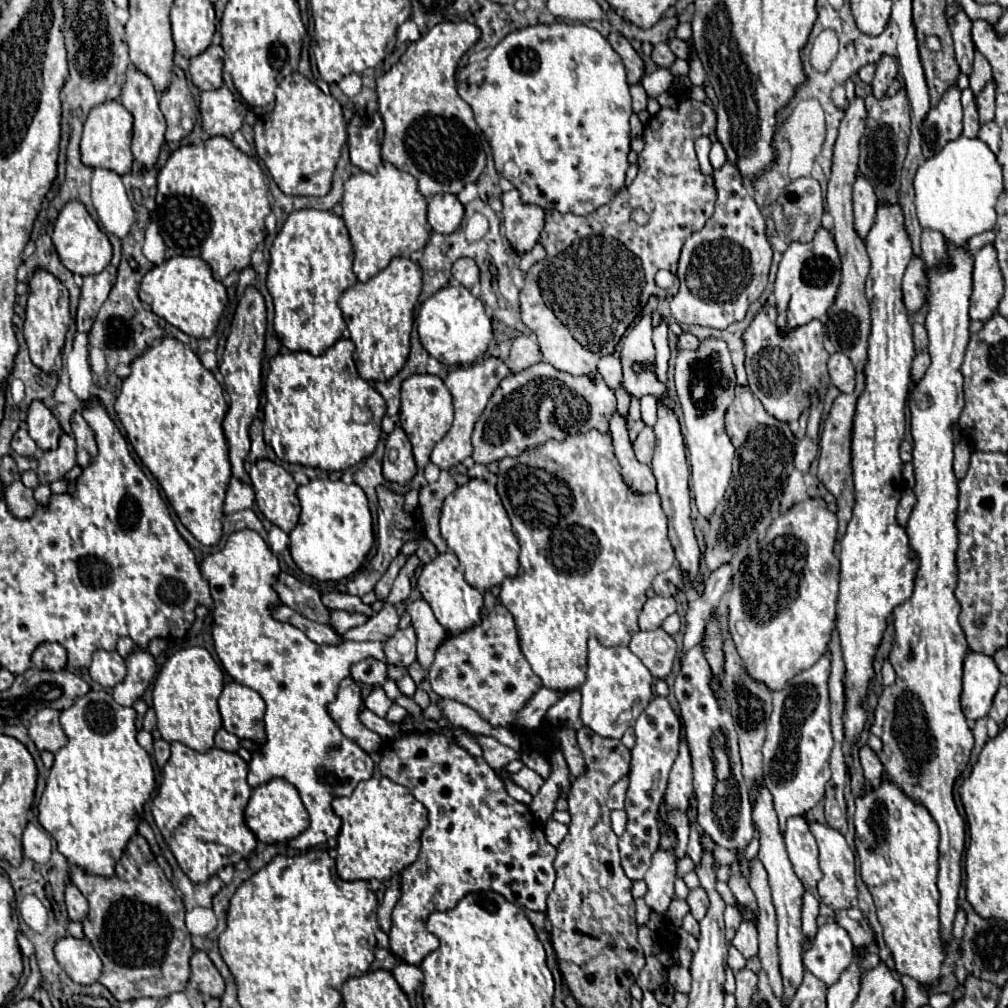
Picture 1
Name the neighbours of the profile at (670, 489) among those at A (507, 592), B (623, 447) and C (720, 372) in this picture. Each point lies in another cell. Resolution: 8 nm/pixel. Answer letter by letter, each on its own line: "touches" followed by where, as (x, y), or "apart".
A: touches (666, 526)
B: touches (654, 476)
C: touches (686, 460)

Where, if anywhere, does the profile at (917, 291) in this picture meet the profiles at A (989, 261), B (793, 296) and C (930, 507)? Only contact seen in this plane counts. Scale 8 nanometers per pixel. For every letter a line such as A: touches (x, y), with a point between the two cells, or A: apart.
A: apart
B: apart
C: touches (928, 289)

